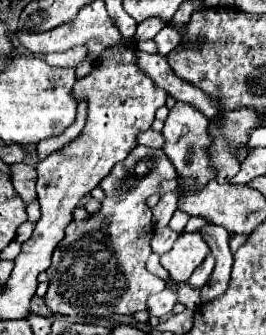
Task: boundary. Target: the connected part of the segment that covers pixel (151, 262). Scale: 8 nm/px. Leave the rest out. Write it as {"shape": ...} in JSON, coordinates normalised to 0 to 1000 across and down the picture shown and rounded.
{"shape":[[[568,758],[568,770],[553,776],[553,806],[568,812],[568,818],[583,818],[583,824],[598,824],[605,836],[635,836],[643,824],[628,818],[628,806],[605,794],[605,782],[598,782],[598,758]]]}

